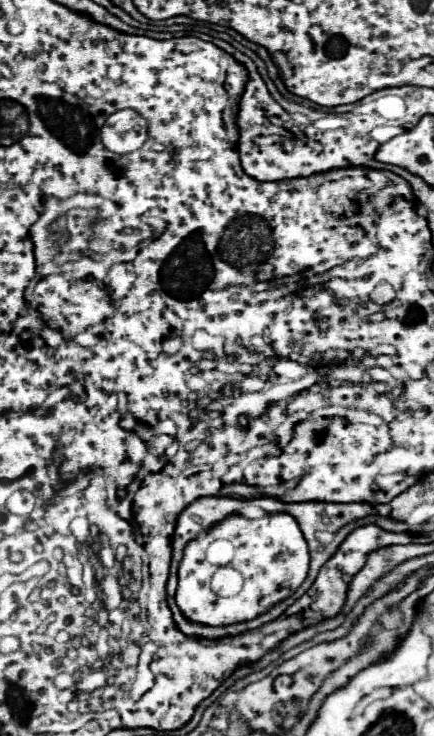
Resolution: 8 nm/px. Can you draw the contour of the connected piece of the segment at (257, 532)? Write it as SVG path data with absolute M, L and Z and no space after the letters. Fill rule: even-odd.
M287 512L263 514L257 520L249 520L243 514L229 514L219 524L213 524L199 538L187 542L183 550L183 560L179 564L179 586L175 600L181 612L189 620L199 624L221 626L245 622L263 614L265 610L269 610L269 606L293 594L293 590L297 590L297 586L307 576L307 560L309 560L307 540L291 514ZM215 540L231 542L235 550L231 566L239 570L245 578L243 590L235 598L219 598L209 586L217 566L207 560L207 550L209 544Z

